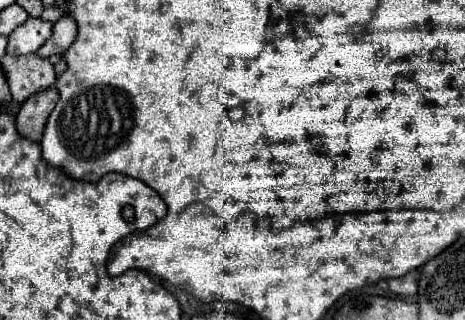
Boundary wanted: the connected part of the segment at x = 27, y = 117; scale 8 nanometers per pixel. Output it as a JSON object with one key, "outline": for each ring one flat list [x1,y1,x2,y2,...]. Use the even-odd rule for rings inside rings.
{"outline":[[50,86,50,90,42,90,42,94,32,94,20,108,18,116,16,116,16,124,18,124,18,132,24,138,30,140,40,140,44,134,44,126,46,120,50,116,50,112,54,110,58,102,58,90,56,86]]}

